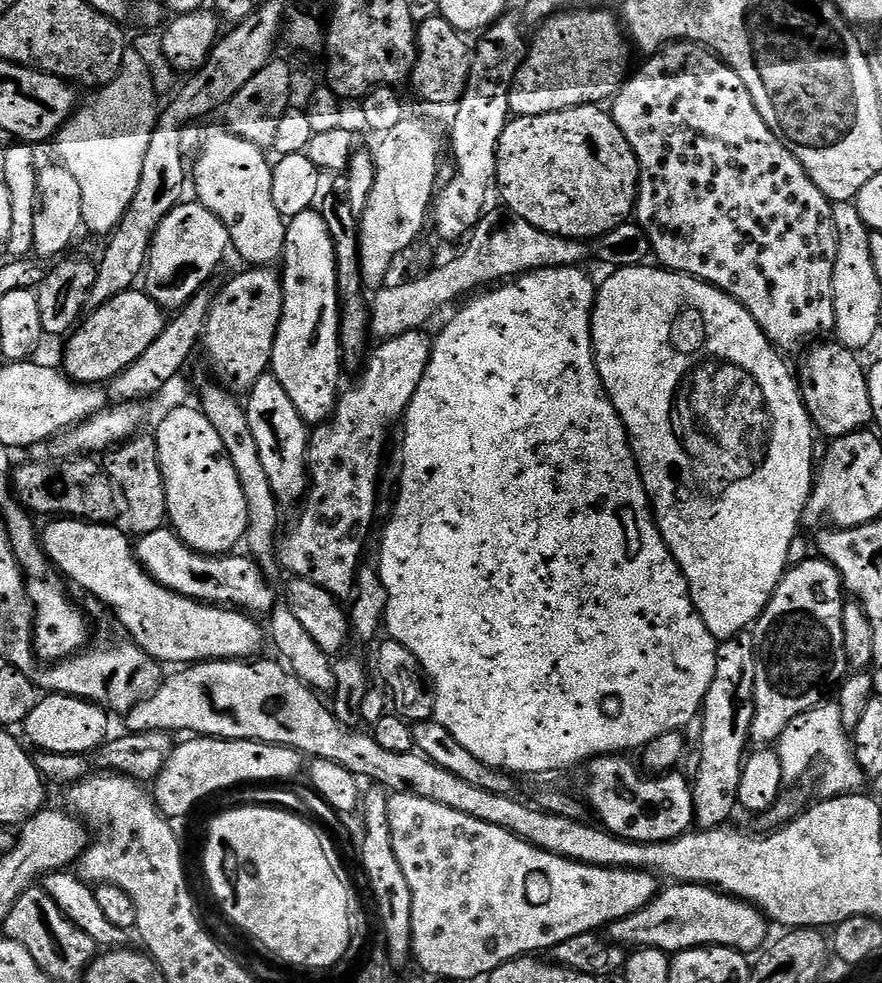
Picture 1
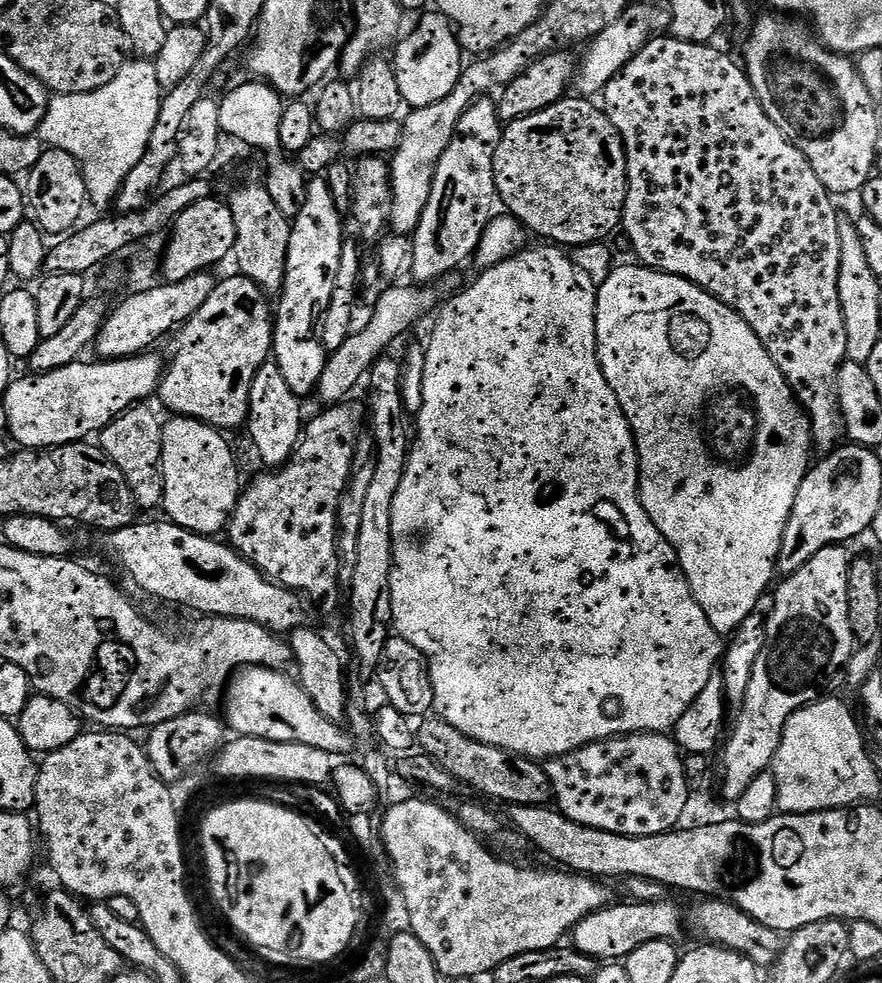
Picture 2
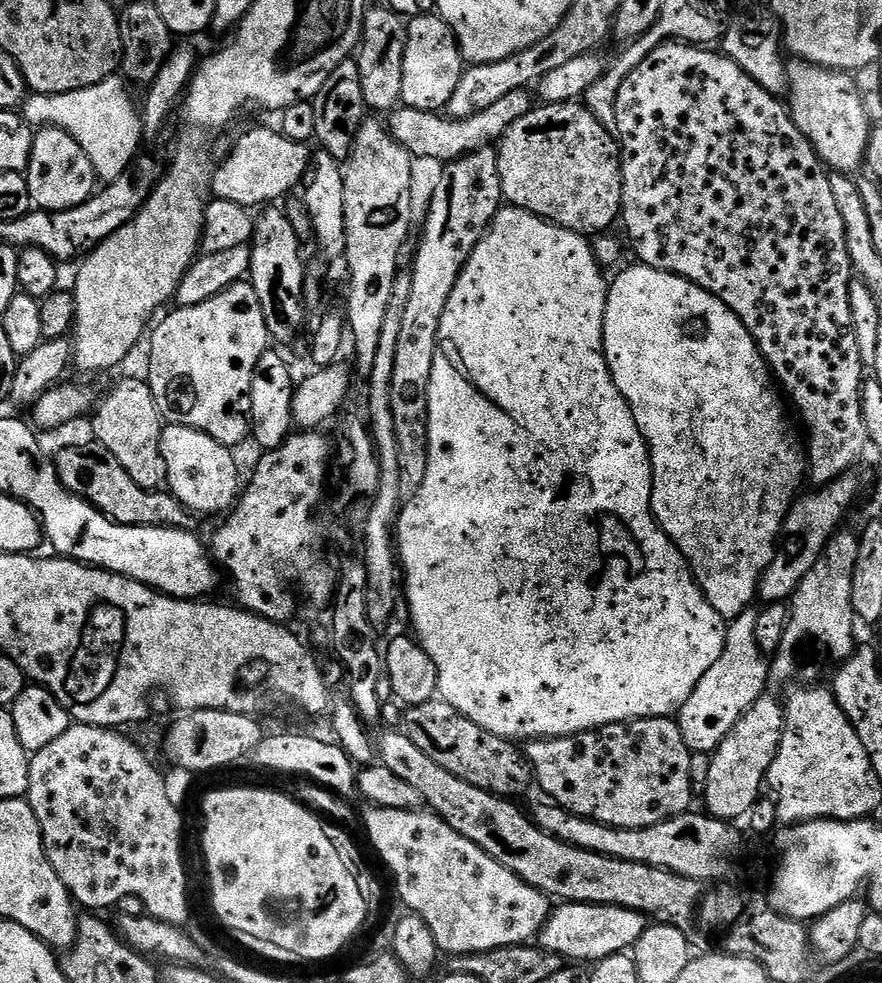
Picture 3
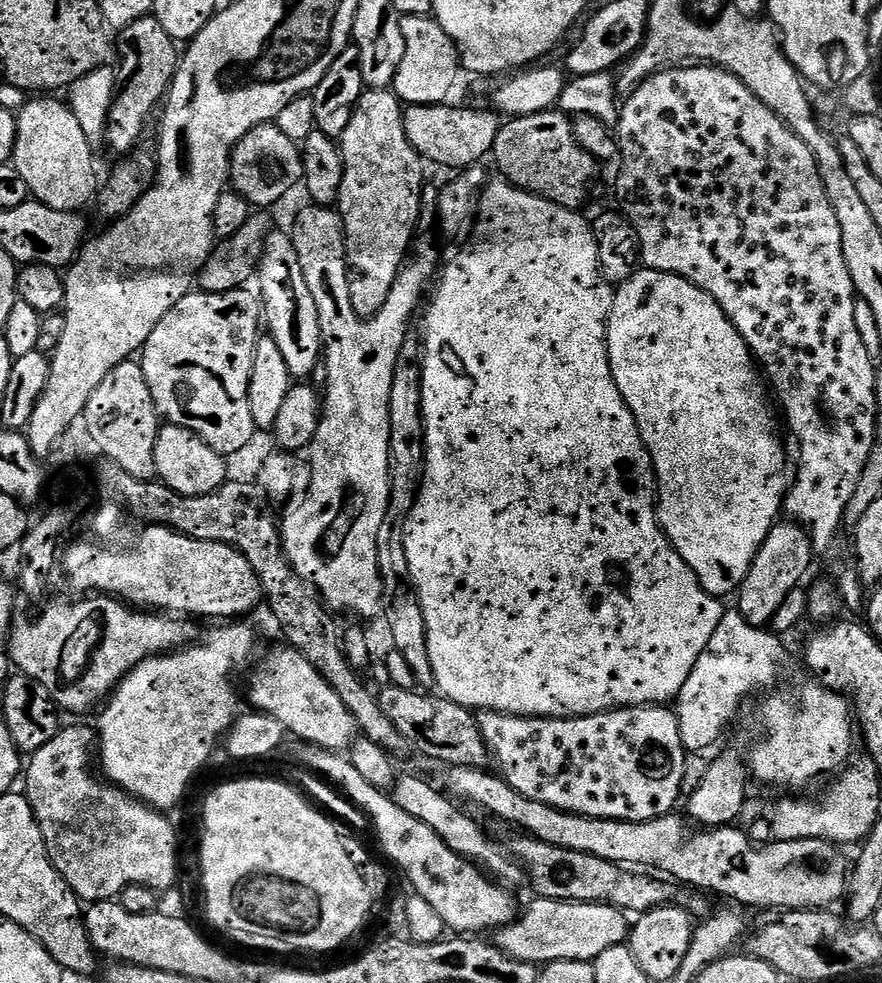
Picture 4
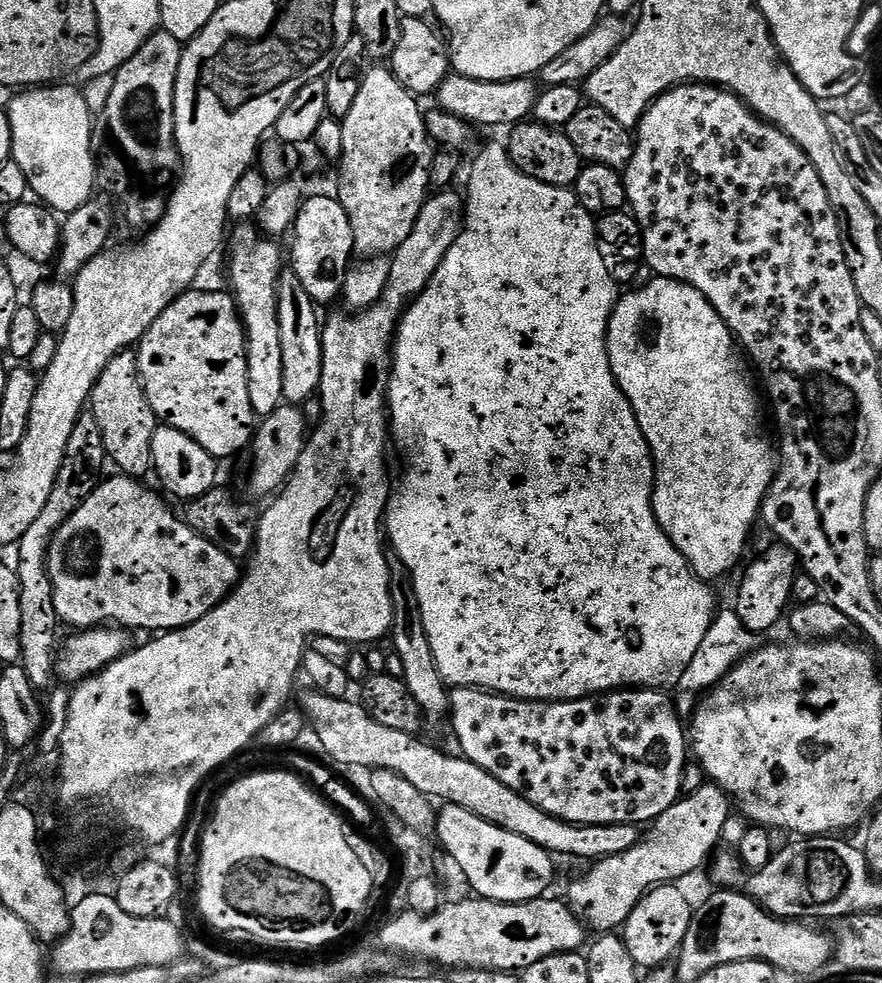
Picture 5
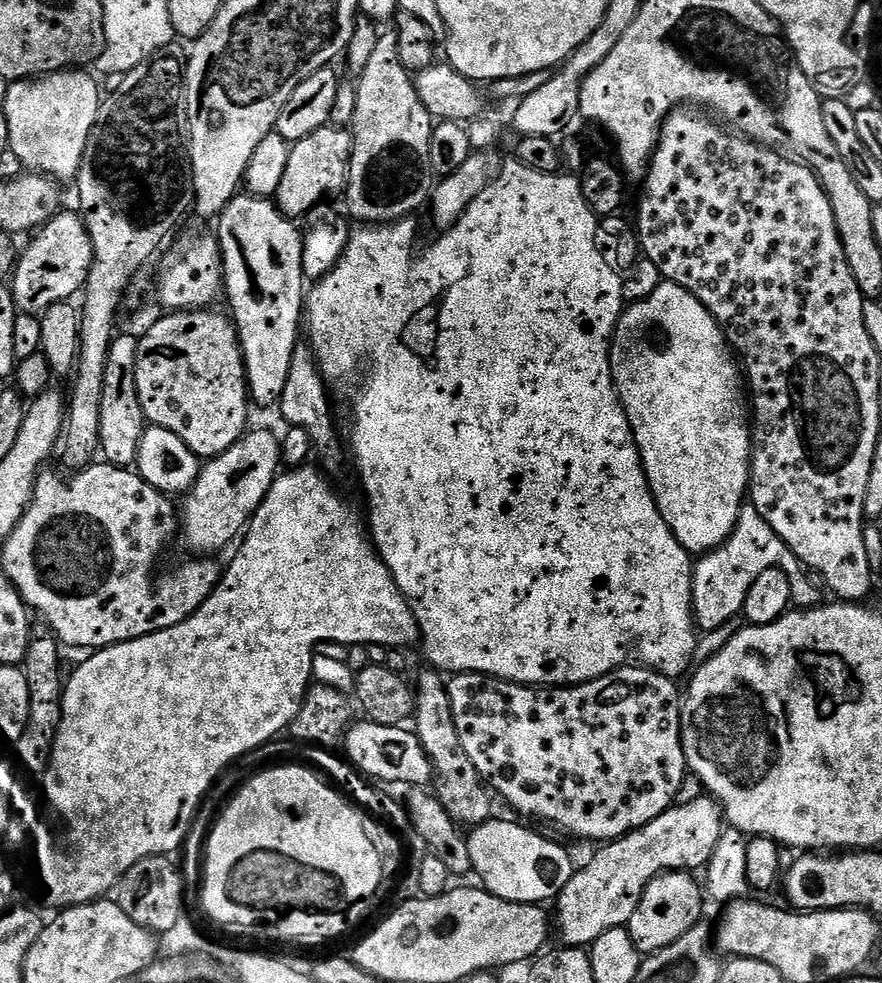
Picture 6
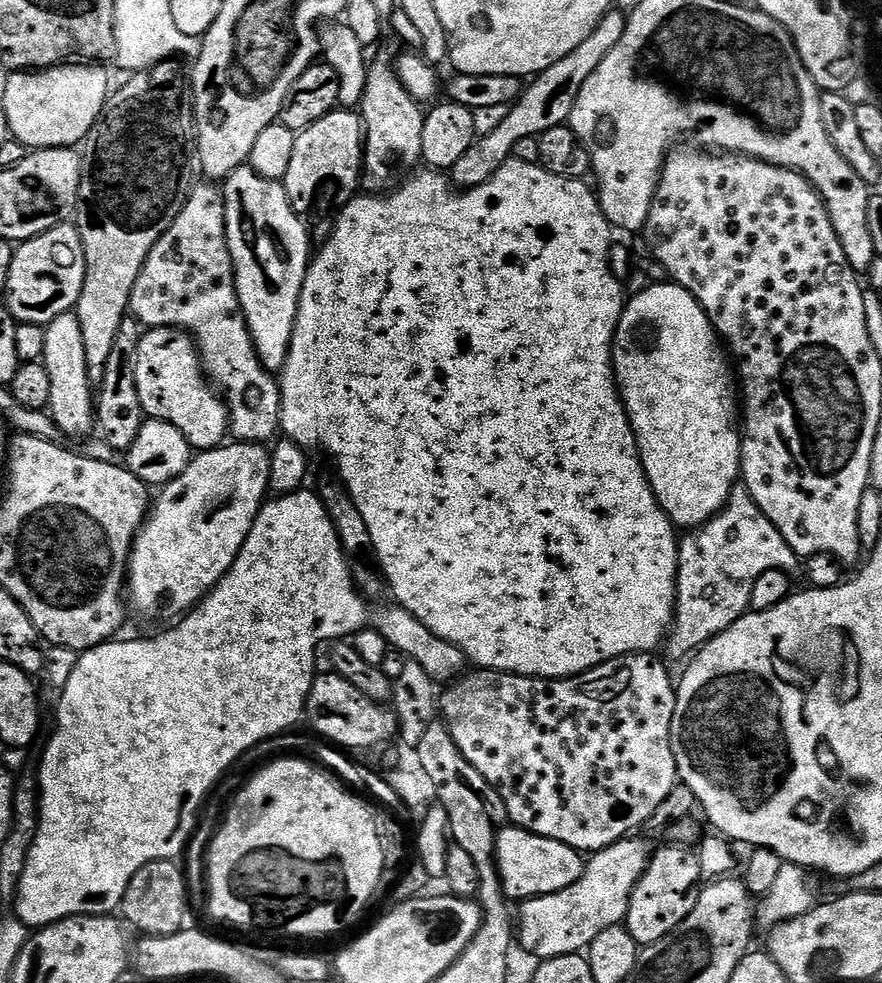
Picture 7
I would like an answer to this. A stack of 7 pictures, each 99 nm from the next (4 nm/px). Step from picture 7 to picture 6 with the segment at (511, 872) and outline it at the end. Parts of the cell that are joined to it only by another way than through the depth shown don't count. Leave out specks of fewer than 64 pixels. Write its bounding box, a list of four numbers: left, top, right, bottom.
[467,818,574,905]

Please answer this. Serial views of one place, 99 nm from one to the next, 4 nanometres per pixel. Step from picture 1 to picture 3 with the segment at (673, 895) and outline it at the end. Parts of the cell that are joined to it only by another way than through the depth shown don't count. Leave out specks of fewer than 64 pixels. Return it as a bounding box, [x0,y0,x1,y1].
[538,903,648,962]

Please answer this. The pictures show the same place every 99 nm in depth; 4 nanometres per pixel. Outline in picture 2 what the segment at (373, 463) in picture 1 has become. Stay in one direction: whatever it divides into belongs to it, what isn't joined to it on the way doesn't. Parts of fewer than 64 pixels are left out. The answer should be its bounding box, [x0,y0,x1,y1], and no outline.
[226,406,360,616]

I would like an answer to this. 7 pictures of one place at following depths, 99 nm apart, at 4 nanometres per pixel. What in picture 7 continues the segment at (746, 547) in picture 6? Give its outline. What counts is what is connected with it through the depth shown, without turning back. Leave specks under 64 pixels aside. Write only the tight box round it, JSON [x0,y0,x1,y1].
[666,486,802,661]

